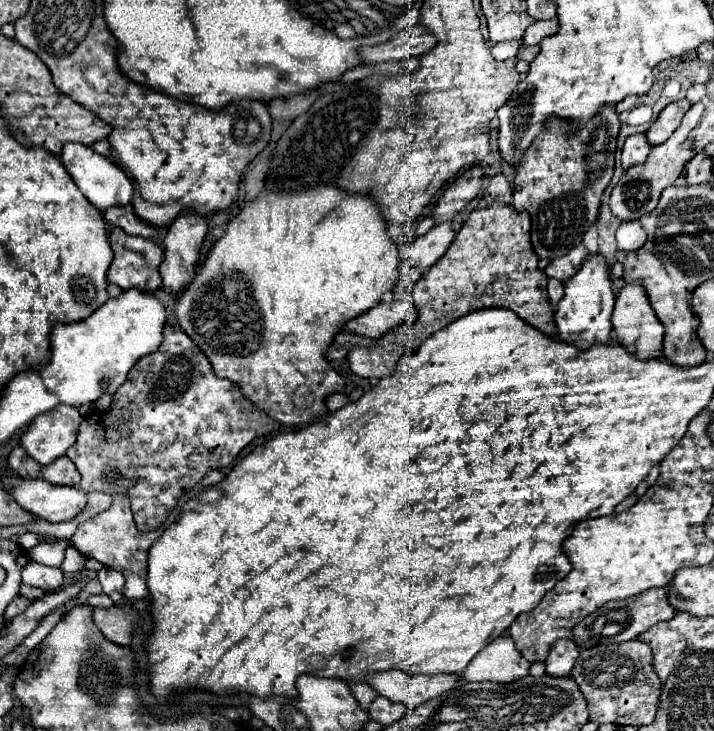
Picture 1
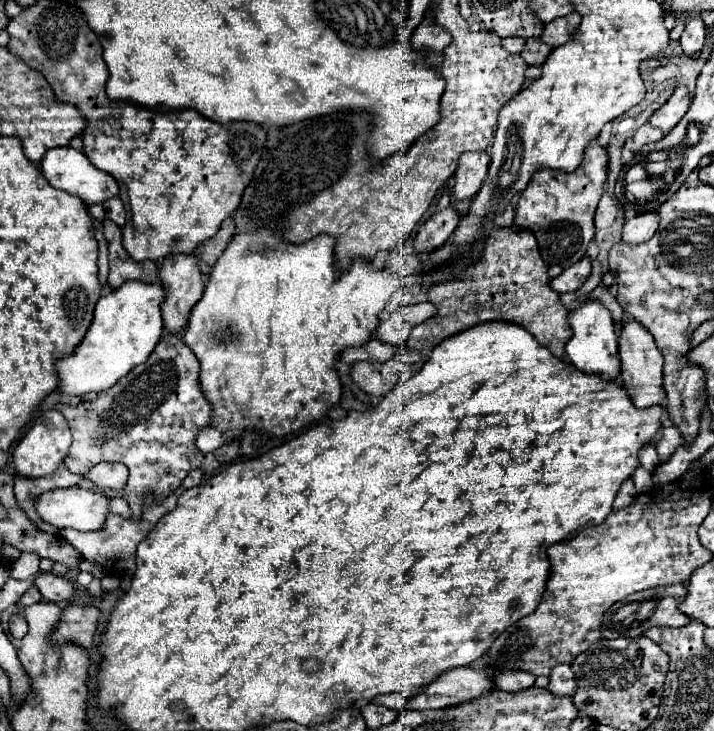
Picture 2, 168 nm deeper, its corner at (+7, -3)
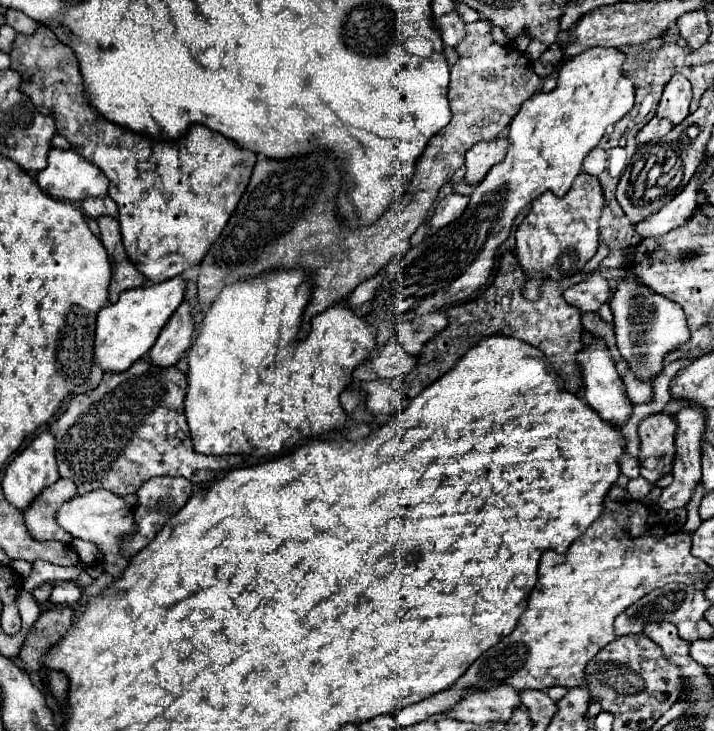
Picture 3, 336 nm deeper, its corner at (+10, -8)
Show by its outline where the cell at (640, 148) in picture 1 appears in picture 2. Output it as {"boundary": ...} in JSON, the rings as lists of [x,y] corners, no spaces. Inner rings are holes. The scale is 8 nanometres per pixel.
{"boundary":[[[645,123],[645,125],[641,125],[641,127],[639,127],[639,129],[633,133],[633,137],[629,137],[629,139],[627,139],[625,149],[639,151],[639,149],[643,149],[643,147],[645,147],[645,145],[649,145],[649,143],[661,141],[663,137],[665,137],[665,133],[663,133],[661,129],[651,127],[649,123]]]}

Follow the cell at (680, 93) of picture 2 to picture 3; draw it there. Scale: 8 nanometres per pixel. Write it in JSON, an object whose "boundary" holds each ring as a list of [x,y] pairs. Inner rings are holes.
{"boundary":[[[674,76],[662,94],[662,100],[658,104],[656,116],[670,120],[674,126],[680,124],[688,116],[688,106],[692,98],[692,88],[690,82],[684,76]]]}

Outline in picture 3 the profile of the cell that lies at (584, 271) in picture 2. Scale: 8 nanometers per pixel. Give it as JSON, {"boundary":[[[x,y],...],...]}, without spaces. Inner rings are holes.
{"boundary":[[[598,270],[590,272],[586,276],[586,280],[570,286],[564,292],[564,300],[570,306],[576,306],[582,312],[598,312],[600,304],[610,300],[610,296],[608,296],[608,280],[602,278],[602,274]]]}

